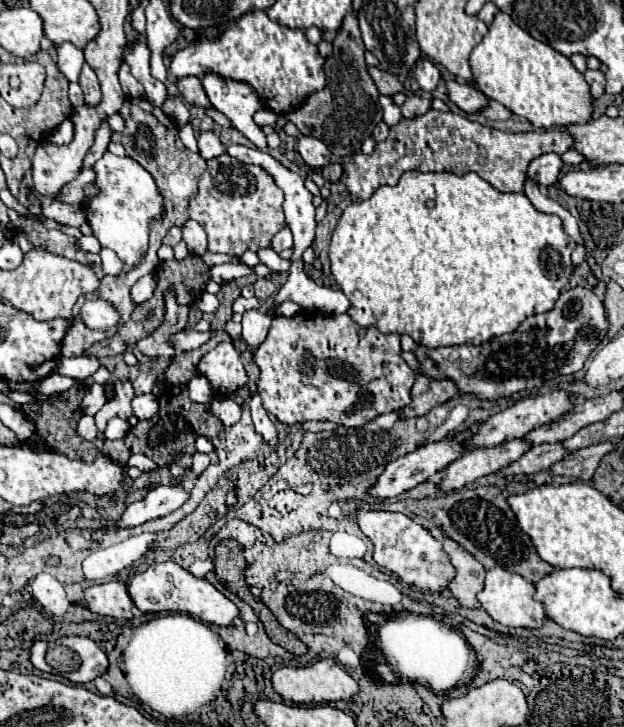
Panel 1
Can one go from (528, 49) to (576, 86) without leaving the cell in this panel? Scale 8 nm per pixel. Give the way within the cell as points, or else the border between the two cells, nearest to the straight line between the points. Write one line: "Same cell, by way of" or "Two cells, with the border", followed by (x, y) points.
Same cell, by way of (552, 61), (556, 71)

